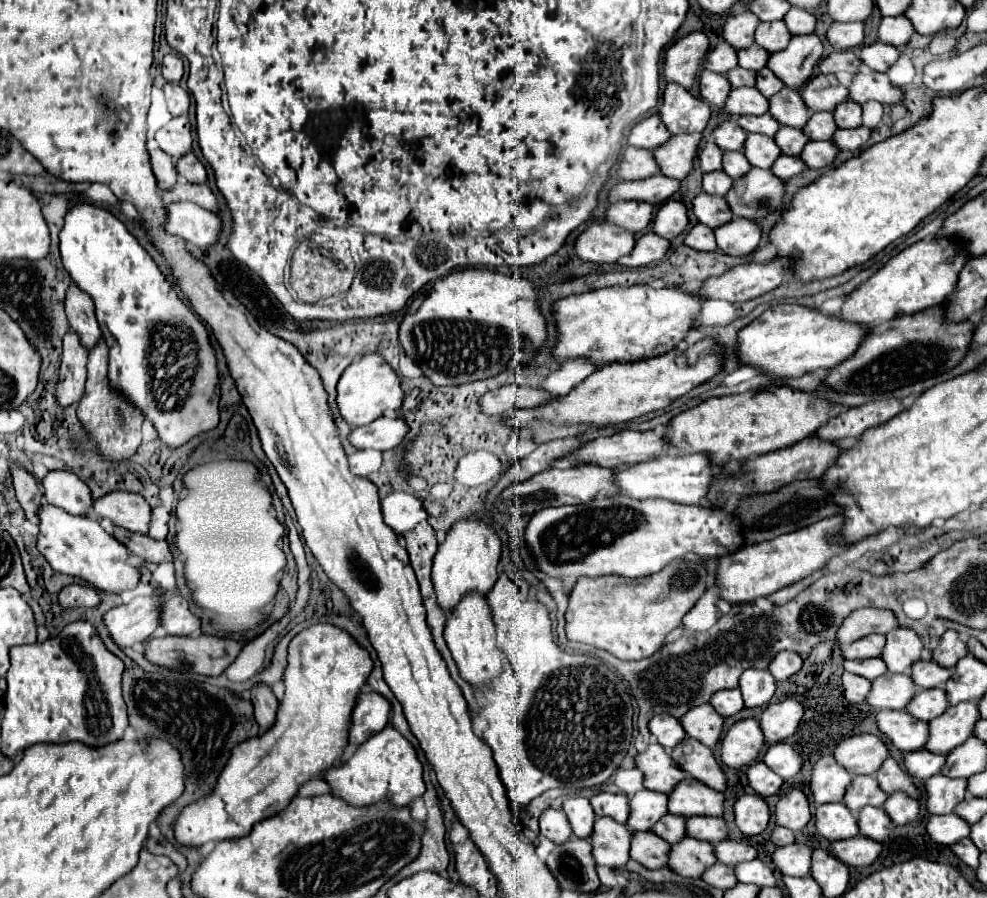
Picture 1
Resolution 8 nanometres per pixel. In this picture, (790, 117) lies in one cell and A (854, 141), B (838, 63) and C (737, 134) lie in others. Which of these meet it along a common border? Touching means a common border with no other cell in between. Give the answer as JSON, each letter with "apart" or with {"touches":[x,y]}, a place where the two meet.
{"A":"apart","B":"apart","C":"apart"}

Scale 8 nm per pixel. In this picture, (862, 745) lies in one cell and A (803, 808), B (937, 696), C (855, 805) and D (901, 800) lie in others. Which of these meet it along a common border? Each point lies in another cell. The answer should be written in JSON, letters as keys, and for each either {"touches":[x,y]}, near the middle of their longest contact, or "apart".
{"A":"apart","B":"apart","C":{"touches":[863,774]},"D":"apart"}

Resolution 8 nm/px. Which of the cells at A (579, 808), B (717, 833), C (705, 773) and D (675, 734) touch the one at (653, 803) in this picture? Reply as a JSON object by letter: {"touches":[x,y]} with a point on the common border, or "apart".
{"A":"apart","B":"apart","C":"apart","D":"apart"}

